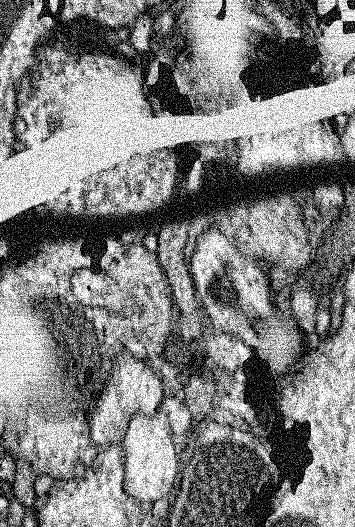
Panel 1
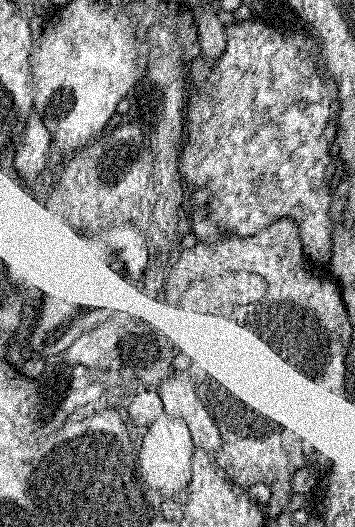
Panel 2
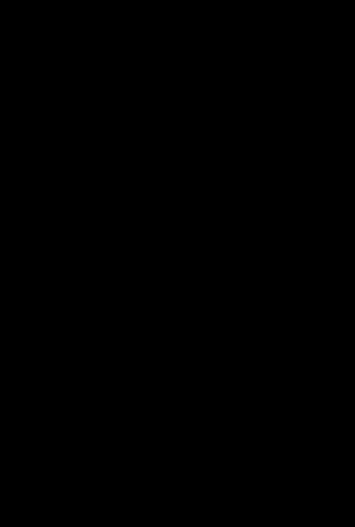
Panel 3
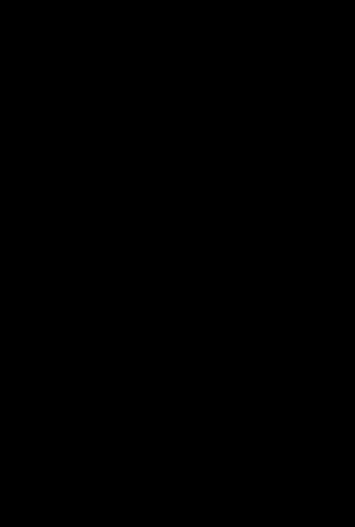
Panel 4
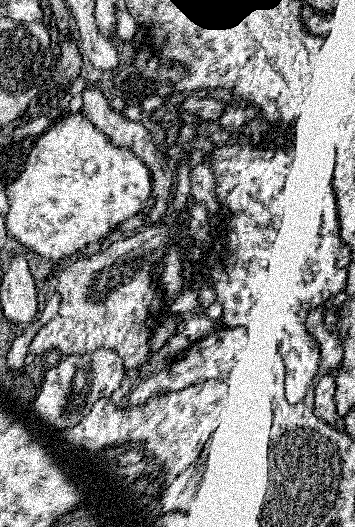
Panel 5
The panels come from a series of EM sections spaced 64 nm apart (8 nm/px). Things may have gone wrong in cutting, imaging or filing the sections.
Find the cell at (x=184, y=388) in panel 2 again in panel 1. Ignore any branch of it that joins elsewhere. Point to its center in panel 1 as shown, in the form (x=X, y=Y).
(x=133, y=384)

